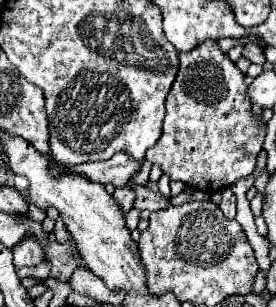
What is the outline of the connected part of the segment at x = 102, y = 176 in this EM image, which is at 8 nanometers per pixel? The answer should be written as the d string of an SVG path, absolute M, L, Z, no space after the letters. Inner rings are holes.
M117 153L115 157L111 159L105 159L105 161L93 161L93 163L83 163L83 165L77 165L77 167L63 167L63 165L57 165L53 167L53 173L61 173L61 171L75 171L79 175L85 175L87 179L91 181L97 181L101 185L105 183L111 183L113 187L125 187L135 173L139 173L141 169L141 163L131 159L127 153Z

